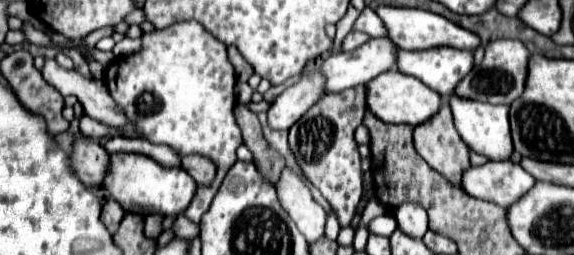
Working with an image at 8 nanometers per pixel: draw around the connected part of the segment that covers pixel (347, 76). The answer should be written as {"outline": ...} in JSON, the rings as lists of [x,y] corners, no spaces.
{"outline":[[[382,37],[370,39],[348,53],[334,53],[322,65],[320,71],[326,77],[326,93],[338,93],[354,85],[366,85],[376,75],[390,71],[396,65],[396,45]]]}

